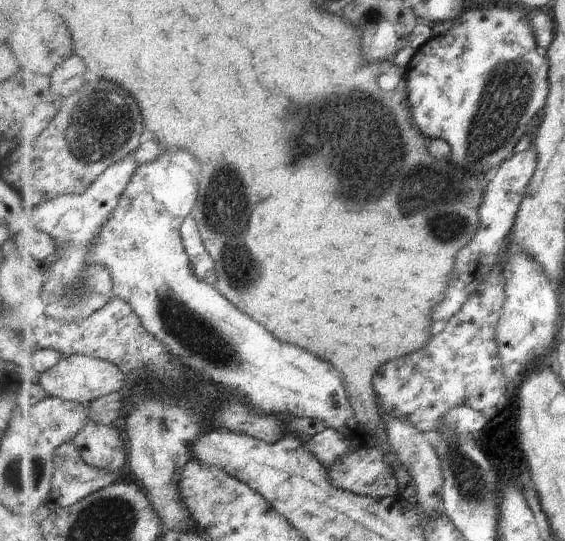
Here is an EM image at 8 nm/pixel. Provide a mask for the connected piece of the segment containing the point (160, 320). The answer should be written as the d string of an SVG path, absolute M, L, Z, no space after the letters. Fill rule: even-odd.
M185 149L163 150L161 158L139 166L122 194L119 206L110 214L98 234L96 245L90 250L89 262L106 266L110 270L116 296L126 300L141 319L143 328L160 340L196 376L221 390L229 390L237 399L260 412L322 420L328 428L349 437L352 448L328 469L328 477L335 486L378 499L397 495L399 488L394 464L380 445L376 433L356 419L343 375L330 362L309 354L307 350L285 344L273 336L270 330L265 330L265 326L233 306L216 286L203 282L194 273L180 228L192 214L200 197L201 172L199 160Z

